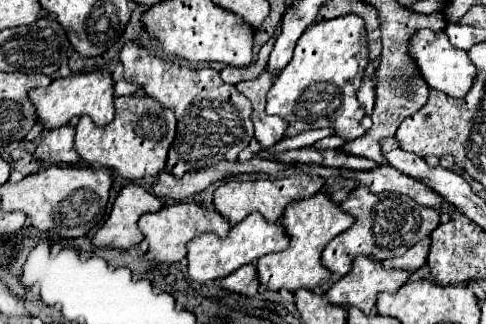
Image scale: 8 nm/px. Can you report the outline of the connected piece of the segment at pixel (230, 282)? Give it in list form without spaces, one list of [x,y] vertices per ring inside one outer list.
[[[251,263],[251,265],[239,267],[237,271],[233,271],[233,275],[227,275],[225,279],[219,279],[219,285],[225,287],[225,289],[229,289],[229,291],[235,291],[235,293],[253,297],[259,291],[257,265]]]

